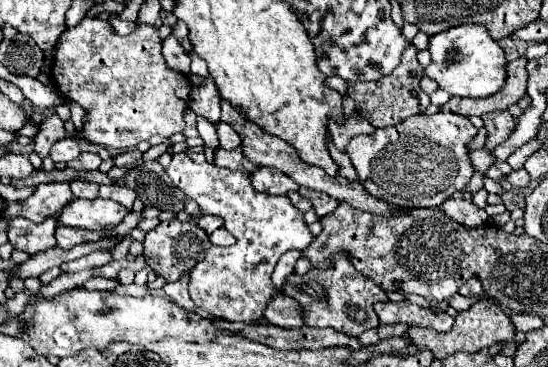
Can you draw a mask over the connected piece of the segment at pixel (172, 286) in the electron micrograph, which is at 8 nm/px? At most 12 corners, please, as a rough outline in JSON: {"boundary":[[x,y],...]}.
{"boundary":[[188,275],[162,289],[182,309],[194,311],[188,292]]}

